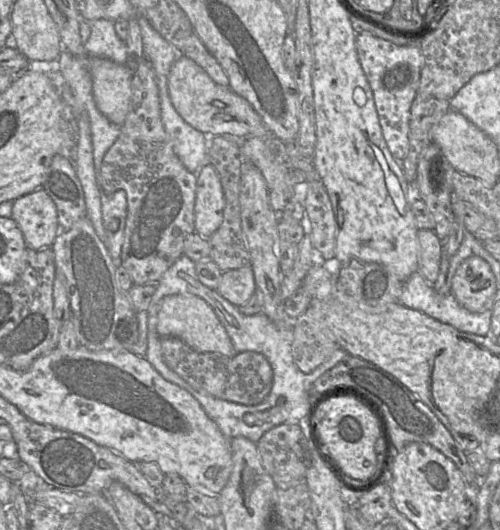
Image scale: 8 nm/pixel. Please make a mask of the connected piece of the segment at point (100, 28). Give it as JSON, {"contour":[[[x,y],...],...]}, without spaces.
{"contour":[[[98,19],[89,23],[91,34],[88,41],[84,43],[87,56],[104,57],[118,64],[126,64],[126,45],[116,34],[114,22]]]}

